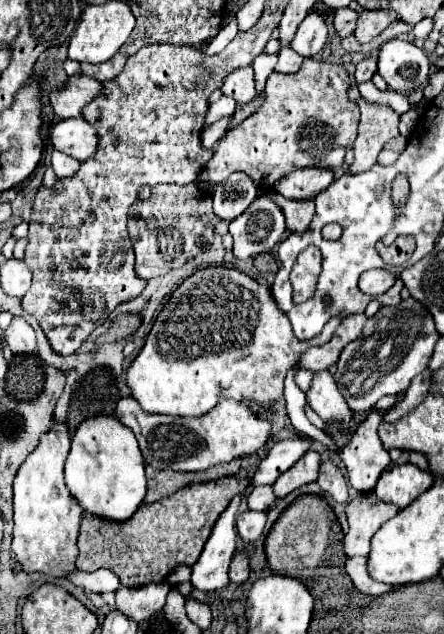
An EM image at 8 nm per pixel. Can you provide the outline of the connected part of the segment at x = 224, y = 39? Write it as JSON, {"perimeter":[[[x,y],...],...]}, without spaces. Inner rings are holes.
{"perimeter":[[[230,17],[230,21],[220,29],[220,33],[216,35],[216,39],[204,47],[204,51],[208,51],[208,53],[218,53],[218,51],[222,51],[222,49],[236,37],[236,33],[238,33],[236,17]]]}

